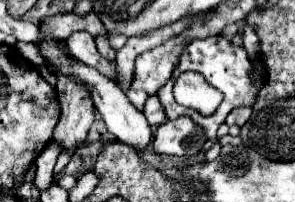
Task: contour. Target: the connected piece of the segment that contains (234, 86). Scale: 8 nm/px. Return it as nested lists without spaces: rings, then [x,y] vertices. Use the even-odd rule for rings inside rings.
[[[214,35],[214,37],[206,37],[206,39],[192,39],[188,45],[184,45],[182,49],[182,55],[180,55],[180,61],[174,69],[174,75],[168,79],[168,83],[164,87],[160,87],[158,91],[158,97],[164,105],[164,111],[166,111],[166,117],[170,121],[178,119],[178,117],[190,117],[196,125],[200,125],[206,133],[206,139],[214,139],[216,137],[216,131],[218,127],[224,123],[226,115],[234,109],[234,107],[240,107],[240,105],[254,105],[254,99],[258,95],[258,89],[252,87],[250,83],[250,61],[248,61],[248,55],[246,55],[246,49],[244,47],[236,47],[232,45],[228,39],[224,39],[222,35]],[[184,71],[196,71],[200,75],[204,75],[204,79],[220,89],[224,93],[224,101],[220,105],[220,109],[210,115],[210,117],[202,117],[200,113],[196,113],[194,109],[186,109],[182,105],[178,105],[174,101],[174,95],[172,95],[172,87],[174,87],[174,81],[178,79],[178,75],[182,75]]]

